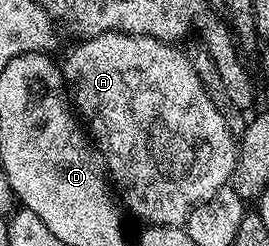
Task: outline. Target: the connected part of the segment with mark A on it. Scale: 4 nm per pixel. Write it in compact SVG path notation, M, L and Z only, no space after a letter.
M106 32L100 36L84 39L76 44L79 45L68 54L67 61L62 61L63 79L67 82L75 80L74 107L77 109L92 141L97 145L100 154L107 159L109 180L121 201L122 207L128 213L131 211L137 219L144 220L142 223L147 226L156 224L157 226L178 228L186 225L193 206L197 206L205 198L213 198L213 194L217 194L217 190L228 187L229 181L232 179L237 163L237 140L229 130L226 116L219 111L219 107L209 98L209 94L202 86L201 78L198 77L194 66L190 64L186 51L179 49L178 52L175 49L178 47L174 43L149 38L148 36L131 36L127 32Z

